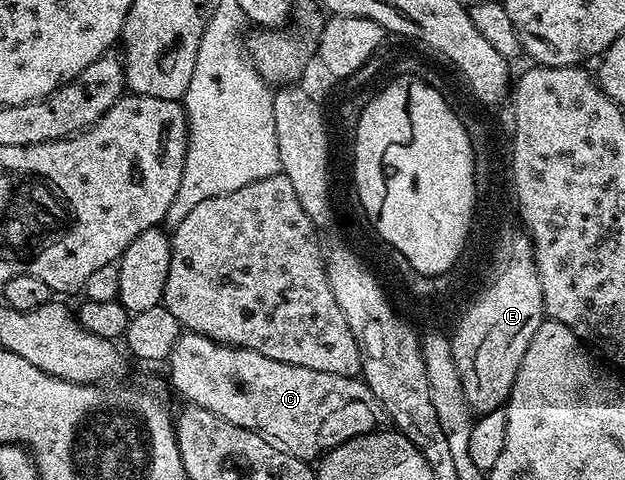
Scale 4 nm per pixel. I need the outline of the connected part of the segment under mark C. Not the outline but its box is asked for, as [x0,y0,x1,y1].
[167,331,387,461]

